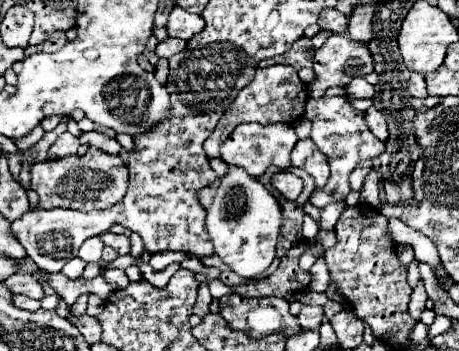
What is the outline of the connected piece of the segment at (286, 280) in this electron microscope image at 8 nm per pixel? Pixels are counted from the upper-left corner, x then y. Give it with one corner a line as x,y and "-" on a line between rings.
297,242
293,248
281,258
279,268
263,280
249,282
243,286
235,286
233,290
247,298
263,298
263,296
279,296
283,298
289,292
303,292
309,286
309,272
299,268
299,256
305,252
305,244

